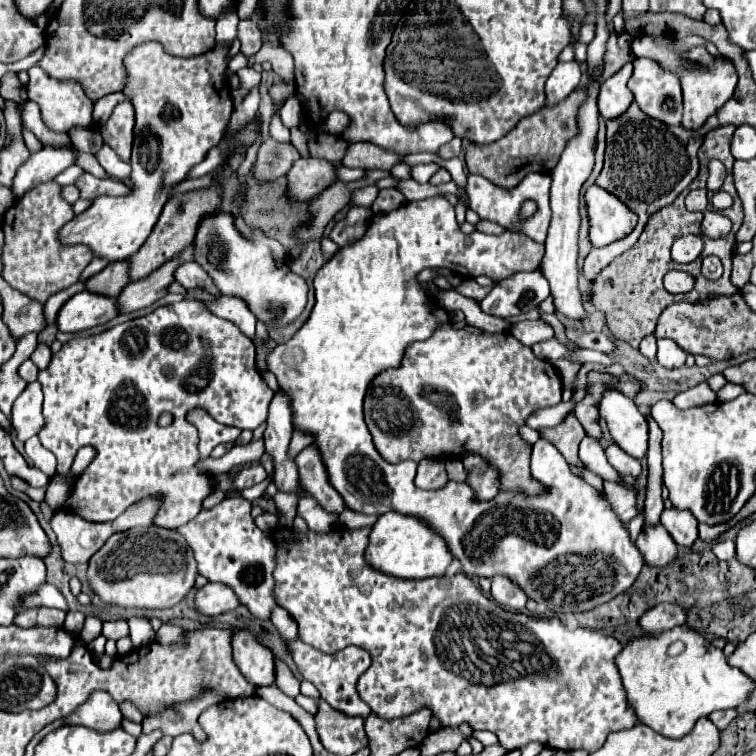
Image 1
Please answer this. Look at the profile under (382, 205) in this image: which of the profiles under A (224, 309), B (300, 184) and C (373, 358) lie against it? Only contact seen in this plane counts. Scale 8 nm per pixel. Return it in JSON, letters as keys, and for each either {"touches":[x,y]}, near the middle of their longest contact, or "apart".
{"A":"apart","B":"apart","C":{"touches":[389,210]}}

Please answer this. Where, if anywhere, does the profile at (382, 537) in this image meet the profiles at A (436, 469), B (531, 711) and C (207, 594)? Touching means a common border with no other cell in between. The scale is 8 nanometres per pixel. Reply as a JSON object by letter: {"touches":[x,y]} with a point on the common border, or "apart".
{"A":"apart","B":{"touches":[386,573]},"C":"apart"}

